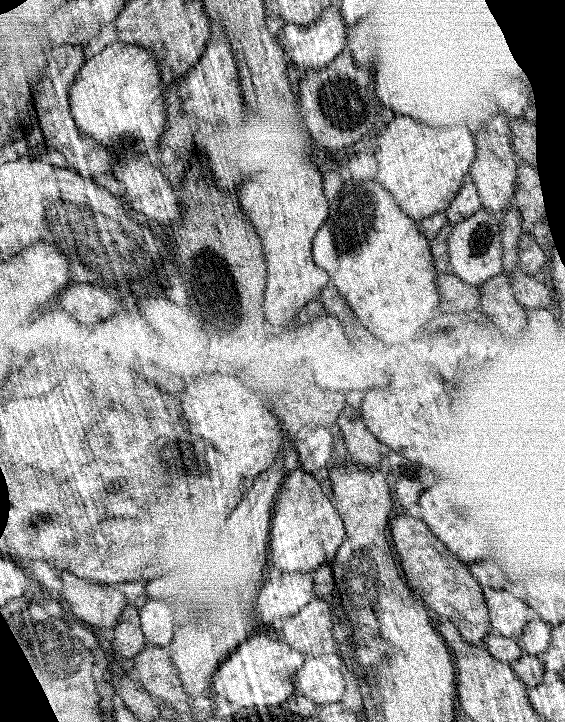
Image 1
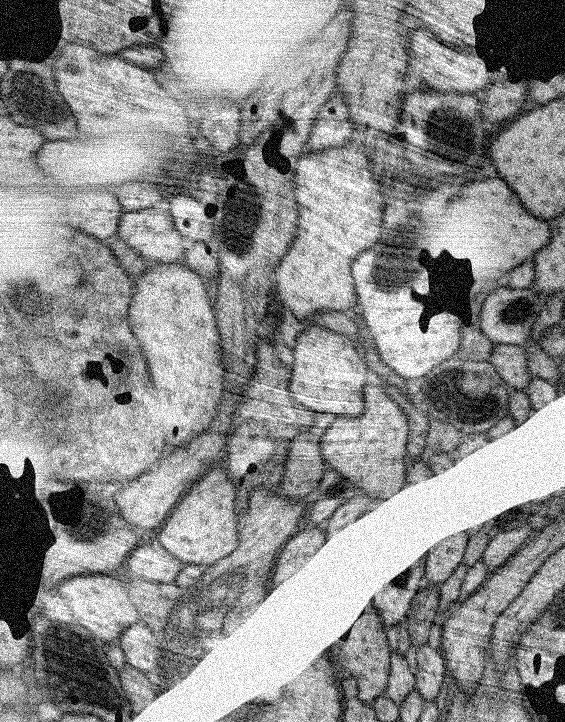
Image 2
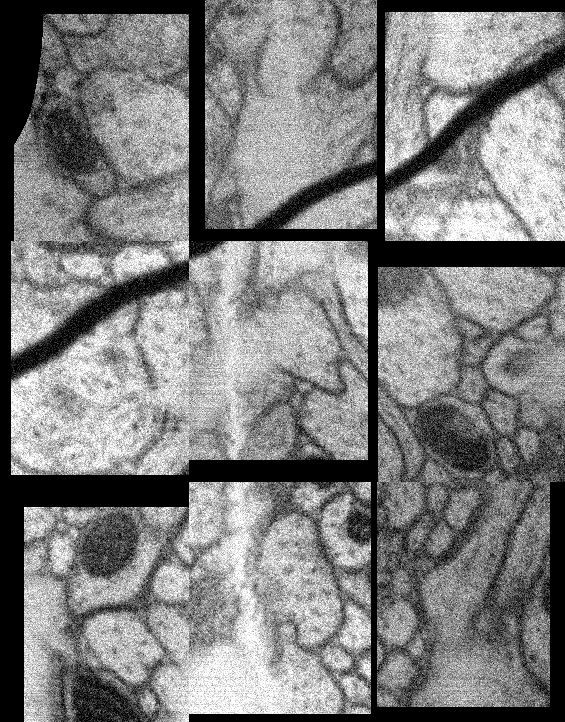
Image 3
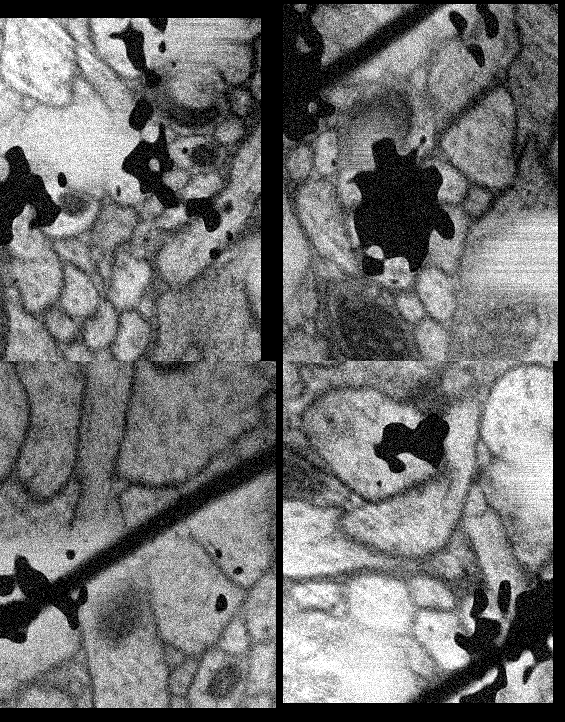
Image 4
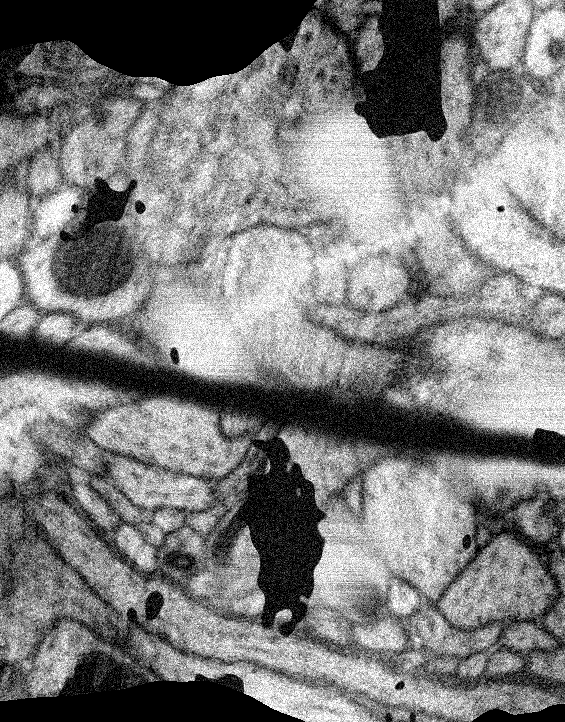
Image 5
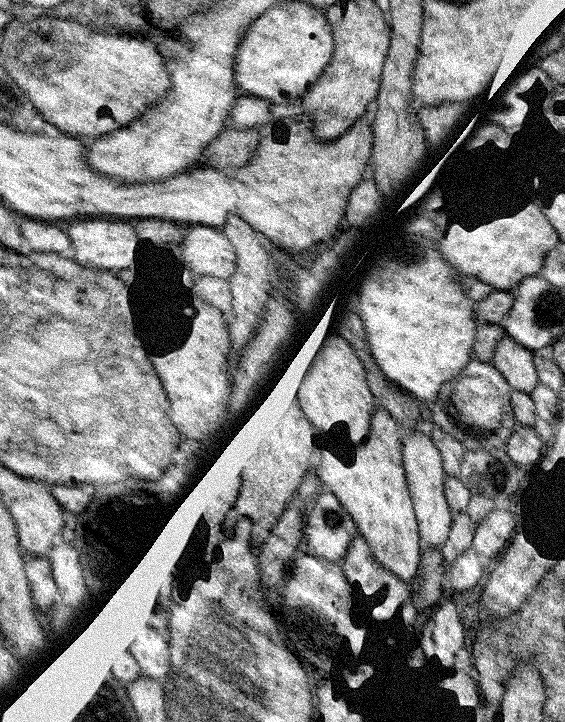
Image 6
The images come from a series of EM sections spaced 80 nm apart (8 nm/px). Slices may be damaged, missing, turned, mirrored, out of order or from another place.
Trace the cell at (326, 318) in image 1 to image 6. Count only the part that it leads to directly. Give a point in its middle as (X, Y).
(331, 389)

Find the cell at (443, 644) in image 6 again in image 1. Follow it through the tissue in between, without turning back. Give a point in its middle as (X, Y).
(550, 597)

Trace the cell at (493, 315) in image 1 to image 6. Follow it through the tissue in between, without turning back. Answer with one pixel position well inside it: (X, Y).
(517, 365)

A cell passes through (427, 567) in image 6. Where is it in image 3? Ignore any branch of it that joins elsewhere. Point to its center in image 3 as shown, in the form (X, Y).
(384, 554)

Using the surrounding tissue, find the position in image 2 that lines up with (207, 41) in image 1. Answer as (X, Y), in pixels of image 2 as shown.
(336, 8)

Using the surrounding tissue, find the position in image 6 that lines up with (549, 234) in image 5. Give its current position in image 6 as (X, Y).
(163, 112)

